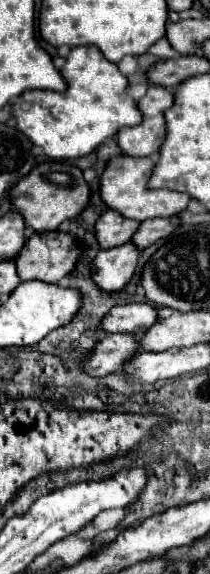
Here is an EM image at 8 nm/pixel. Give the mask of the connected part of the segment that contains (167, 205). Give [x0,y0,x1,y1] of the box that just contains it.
[100,155,190,221]

